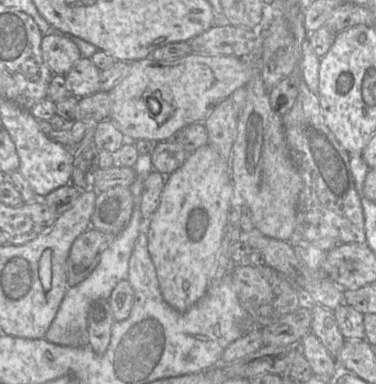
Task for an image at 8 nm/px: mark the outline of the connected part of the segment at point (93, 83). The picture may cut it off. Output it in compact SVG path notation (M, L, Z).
M81 58L64 75L66 86L76 98L92 95L99 91L100 73L90 58Z

